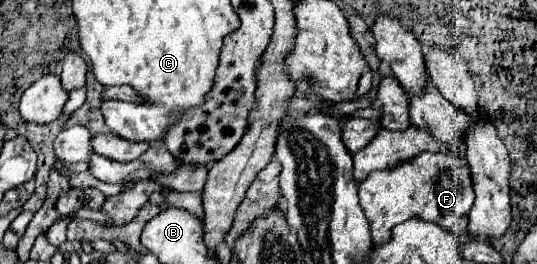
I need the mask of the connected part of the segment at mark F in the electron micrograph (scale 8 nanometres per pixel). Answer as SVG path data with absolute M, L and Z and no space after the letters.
M423 152L409 162L395 166L395 170L371 172L359 186L359 198L371 226L373 244L379 246L391 240L393 226L415 216L435 222L445 230L451 230L473 204L473 184L469 168L463 164L461 158L455 158L449 152Z

